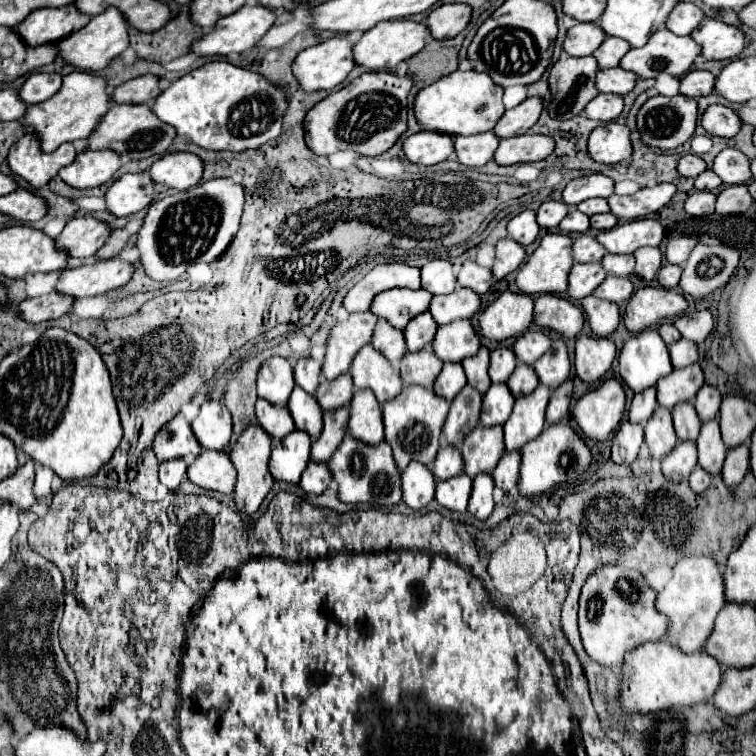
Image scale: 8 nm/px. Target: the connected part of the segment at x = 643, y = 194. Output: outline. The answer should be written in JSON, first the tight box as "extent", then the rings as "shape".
{"extent":[608,183,676,221],"shape":[[[658,183],[654,187],[644,187],[628,197],[610,195],[608,207],[620,221],[642,219],[662,209],[672,199],[674,193],[676,193],[676,187],[672,183]]]}

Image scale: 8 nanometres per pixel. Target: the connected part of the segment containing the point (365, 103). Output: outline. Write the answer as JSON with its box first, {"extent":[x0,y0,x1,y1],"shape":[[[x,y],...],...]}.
{"extent":[302,71,412,157],"shape":[[[388,71],[362,73],[350,85],[330,93],[308,111],[302,125],[306,147],[316,155],[330,155],[336,151],[354,151],[368,157],[382,155],[406,131],[406,95],[410,89],[412,81],[406,75],[396,77]]]}

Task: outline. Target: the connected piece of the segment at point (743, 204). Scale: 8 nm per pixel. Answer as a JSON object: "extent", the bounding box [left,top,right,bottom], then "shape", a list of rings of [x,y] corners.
{"extent":[716,185,752,215],"shape":[[[730,185],[722,189],[716,197],[718,215],[740,215],[752,205],[752,197],[746,185]]]}

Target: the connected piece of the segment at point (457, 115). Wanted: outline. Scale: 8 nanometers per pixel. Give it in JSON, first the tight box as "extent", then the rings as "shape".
{"extent":[414,71,504,135],"shape":[[[460,71],[442,77],[440,81],[424,87],[414,97],[414,115],[424,131],[436,131],[444,135],[476,135],[492,131],[496,121],[504,113],[502,89],[486,73]]]}

